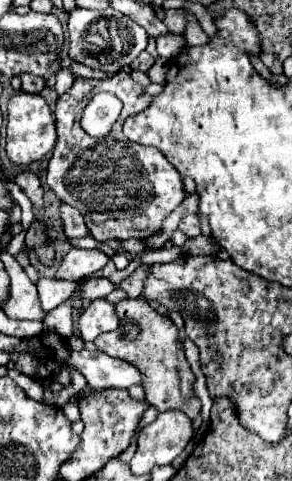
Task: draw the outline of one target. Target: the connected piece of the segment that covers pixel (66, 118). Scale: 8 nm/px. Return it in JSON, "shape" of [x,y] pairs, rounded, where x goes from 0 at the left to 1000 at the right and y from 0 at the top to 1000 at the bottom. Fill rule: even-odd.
{"shape":[[[404,152],[356,168],[260,160],[253,177],[192,210],[185,239],[199,293],[164,339],[158,380],[212,422],[274,435],[329,501],[425,501],[445,493],[500,497],[541,480],[555,455],[637,410],[603,347],[527,306],[445,297],[418,277],[418,247],[479,235],[514,218],[514,210],[521,202],[493,198],[493,181],[459,173],[432,152]],[[342,189],[390,193],[425,222],[384,272],[363,285],[329,289],[288,277],[274,243],[301,210]]]}

